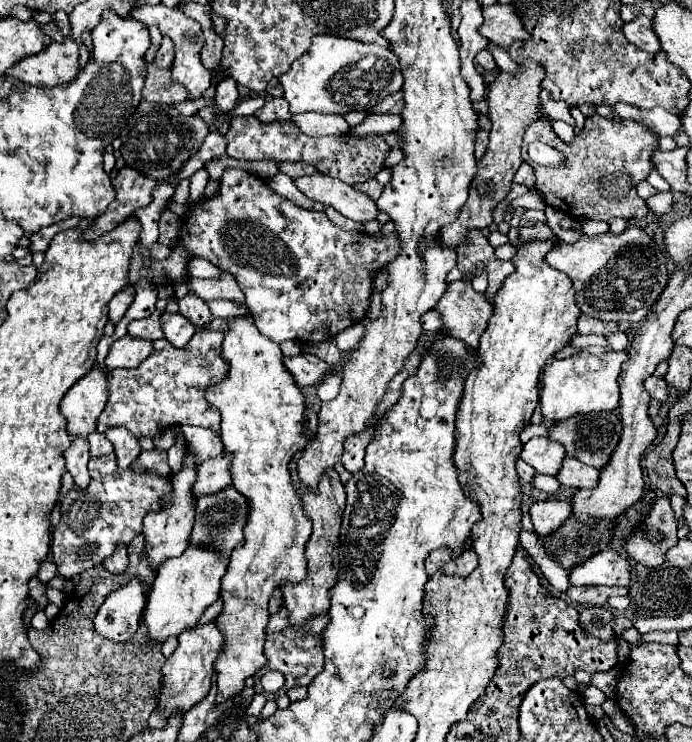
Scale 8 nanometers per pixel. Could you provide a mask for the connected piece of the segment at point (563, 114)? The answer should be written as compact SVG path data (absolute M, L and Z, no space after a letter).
M540 90L540 104L542 104L546 116L550 116L550 118L558 118L558 120L564 120L564 122L568 122L568 124L572 124L572 126L576 124L574 118L572 118L572 114L570 114L570 106L568 106L566 102L550 100L550 94L544 92L544 90Z

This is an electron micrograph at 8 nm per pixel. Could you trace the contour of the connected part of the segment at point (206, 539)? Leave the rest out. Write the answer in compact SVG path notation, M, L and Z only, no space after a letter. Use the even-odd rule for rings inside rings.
M232 484L222 490L216 492L214 496L200 496L196 502L196 516L194 516L194 526L192 526L192 534L190 534L190 546L206 546L216 550L222 560L230 558L230 552L244 542L244 526L250 514L250 504L246 500L246 496L242 496Z

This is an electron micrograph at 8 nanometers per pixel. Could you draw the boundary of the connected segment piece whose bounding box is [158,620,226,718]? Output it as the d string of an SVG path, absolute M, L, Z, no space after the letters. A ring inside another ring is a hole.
M216 620L188 628L178 636L176 652L162 666L164 680L162 680L162 694L158 706L162 708L166 718L176 712L188 712L194 704L198 704L208 694L214 676L214 660L224 650L224 644L226 644L226 634L218 628Z

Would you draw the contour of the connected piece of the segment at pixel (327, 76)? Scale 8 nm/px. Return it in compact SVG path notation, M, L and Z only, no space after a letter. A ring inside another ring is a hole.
M314 36L310 48L292 62L290 70L280 76L284 98L290 104L290 112L320 112L320 114L346 114L352 110L370 110L388 94L394 94L402 88L402 68L398 68L398 56L390 52L390 48L382 48L376 44L364 44L358 40L338 38L338 36ZM374 56L374 64L358 64L362 58Z

